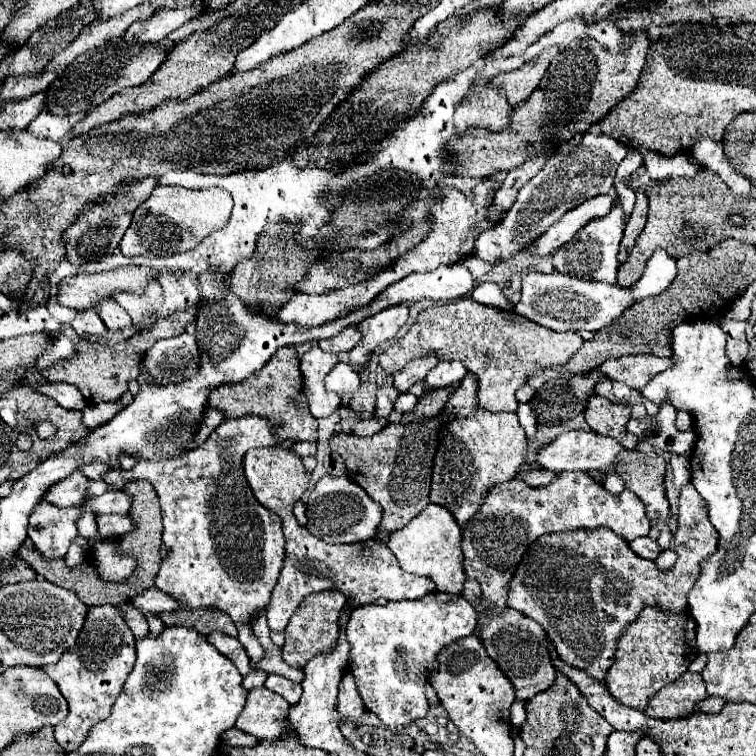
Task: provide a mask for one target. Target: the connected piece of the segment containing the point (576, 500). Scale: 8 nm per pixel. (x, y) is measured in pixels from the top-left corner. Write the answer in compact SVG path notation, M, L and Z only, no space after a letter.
M563 471L547 487L529 487L519 477L509 483L497 485L487 493L481 509L463 529L463 555L465 555L465 575L481 583L481 599L507 609L507 585L515 575L525 549L543 533L557 533L569 529L595 529L609 527L625 541L649 535L649 519L645 515L645 505L641 499L623 491L621 495L611 495L605 487L593 481L583 471Z

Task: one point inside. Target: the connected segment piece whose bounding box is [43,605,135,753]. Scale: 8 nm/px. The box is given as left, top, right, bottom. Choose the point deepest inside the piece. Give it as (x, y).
(91, 674)

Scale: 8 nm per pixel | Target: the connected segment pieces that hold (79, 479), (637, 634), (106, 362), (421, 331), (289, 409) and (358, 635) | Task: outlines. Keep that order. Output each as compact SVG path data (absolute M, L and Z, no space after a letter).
M83 471L71 473L67 479L51 485L51 489L45 493L45 501L51 501L59 507L69 507L69 505L79 505L87 497L87 487L91 479Z
M643 609L643 613L629 625L617 645L617 659L607 671L605 685L609 693L623 705L645 709L649 699L665 685L677 681L697 655L695 621L689 613L669 615L657 609Z
M189 307L185 311L169 315L165 319L159 319L147 331L135 333L131 339L117 343L117 345L101 345L101 343L93 343L93 341L83 339L79 343L79 355L75 359L59 361L59 363L51 365L49 369L45 369L41 375L47 377L49 381L75 385L89 405L97 405L103 401L119 401L127 393L129 381L137 379L147 349L159 339L167 339L167 337L175 337L175 335L185 333L187 325L195 323L195 315L197 315L197 307Z
M472 292L461 299L453 299L447 305L421 311L409 333L379 355L379 365L392 375L413 359L437 353L439 361L459 361L467 371L479 377L481 389L477 399L483 409L493 413L516 412L517 389L523 387L535 371L543 371L551 365L567 365L585 339L579 333L555 333L517 313L481 305L473 301Z
M281 347L267 365L237 385L221 385L209 393L209 405L223 411L227 417L261 415L275 425L275 435L281 441L317 441L317 419L307 409L303 397L303 375L295 347Z
M429 593L421 599L413 601L389 601L387 605L363 605L351 613L351 619L345 627L345 635L349 641L349 671L355 677L357 691L365 701L367 711L375 713L387 727L407 725L427 715L429 703L425 697L425 685L429 683L429 675L439 669L439 653L449 645L455 643L475 631L477 625L477 611L473 605L461 595L449 593Z

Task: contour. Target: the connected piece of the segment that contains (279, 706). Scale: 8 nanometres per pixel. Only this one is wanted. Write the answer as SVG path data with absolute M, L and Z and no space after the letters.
M265 687L248 692L245 709L237 719L237 729L259 741L275 741L287 731L291 705Z

